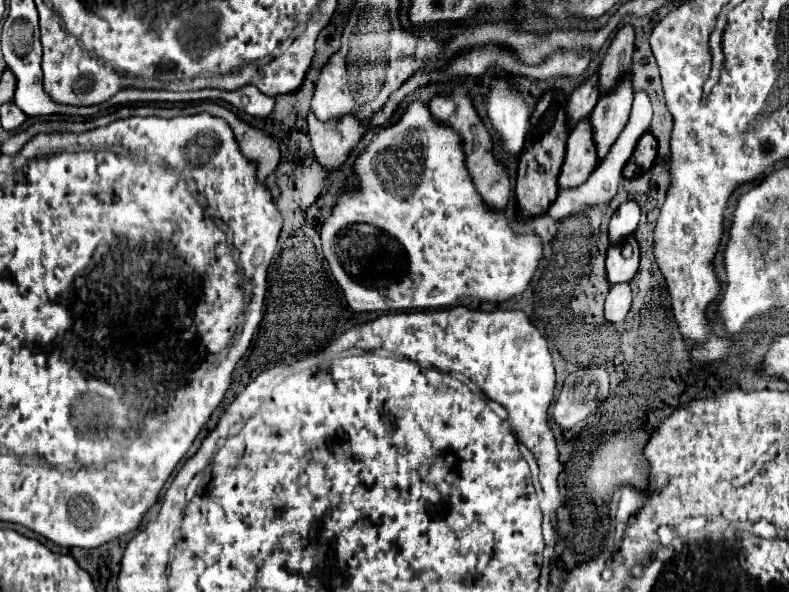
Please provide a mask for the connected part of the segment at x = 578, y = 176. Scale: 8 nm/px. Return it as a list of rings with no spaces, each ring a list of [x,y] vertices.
[[[588,120],[580,122],[568,136],[566,142],[566,158],[560,170],[560,190],[580,186],[586,182],[588,174],[596,168],[596,144],[592,140],[592,126]]]

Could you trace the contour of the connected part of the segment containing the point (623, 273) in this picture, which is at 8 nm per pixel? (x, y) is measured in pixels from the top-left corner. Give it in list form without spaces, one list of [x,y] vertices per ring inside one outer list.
[[[628,238],[628,244],[632,246],[632,256],[624,258],[620,252],[620,246],[610,246],[608,256],[606,256],[606,278],[610,286],[620,284],[620,282],[630,282],[638,270],[640,254],[638,254],[638,244],[634,238]]]

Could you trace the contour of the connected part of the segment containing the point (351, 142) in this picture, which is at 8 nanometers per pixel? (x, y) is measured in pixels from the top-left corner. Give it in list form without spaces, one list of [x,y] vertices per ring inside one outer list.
[[[312,112],[308,116],[308,126],[316,160],[328,172],[346,164],[350,152],[360,144],[366,128],[360,126],[356,118],[342,118],[340,122],[322,124]]]

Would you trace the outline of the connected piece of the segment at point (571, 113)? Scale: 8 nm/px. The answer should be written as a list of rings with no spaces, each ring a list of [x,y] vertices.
[[[594,74],[574,90],[568,102],[568,126],[574,128],[580,120],[588,118],[596,102],[598,102],[598,86],[596,86],[596,74]]]

